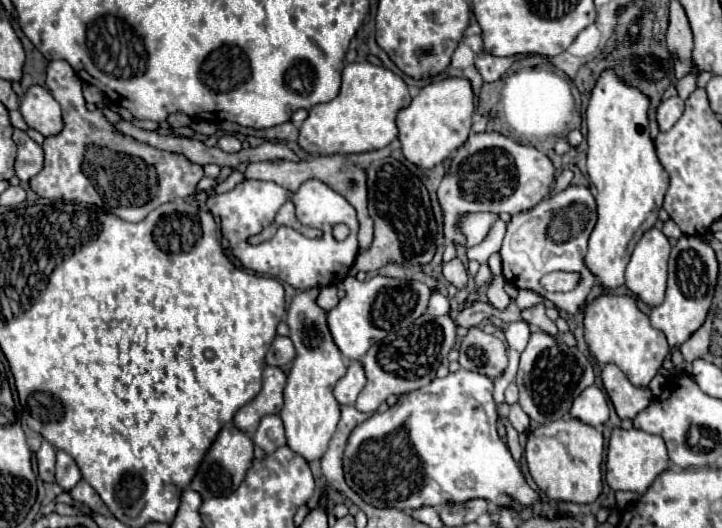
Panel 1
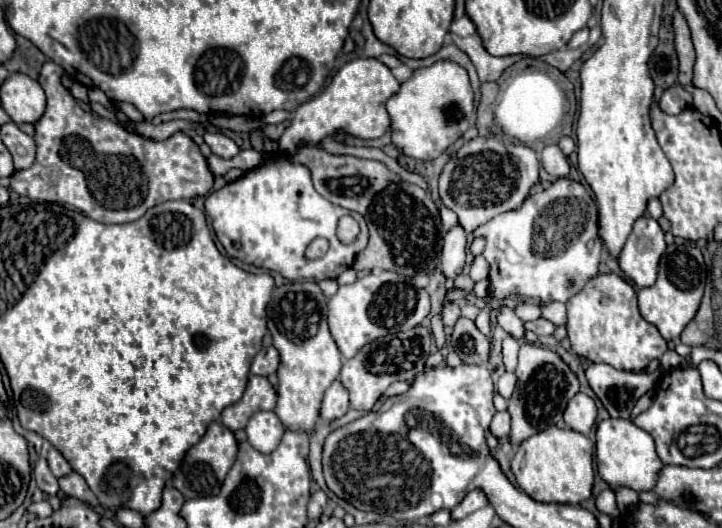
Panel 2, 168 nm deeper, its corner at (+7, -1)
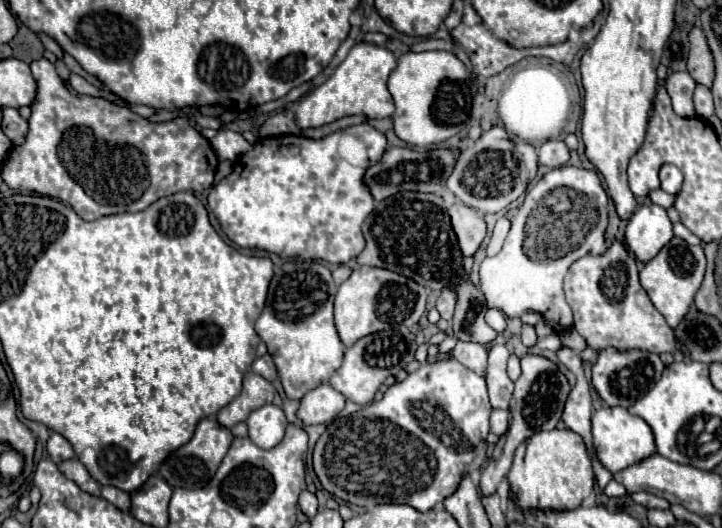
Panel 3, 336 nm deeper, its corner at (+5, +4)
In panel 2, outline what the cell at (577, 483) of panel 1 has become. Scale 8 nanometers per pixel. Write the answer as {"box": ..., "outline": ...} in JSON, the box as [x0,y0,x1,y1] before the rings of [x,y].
{"box":[512,426,594,504],"outline":[[[550,426],[524,440],[512,458],[512,472],[518,486],[536,502],[580,504],[592,495],[594,444],[580,432]]]}

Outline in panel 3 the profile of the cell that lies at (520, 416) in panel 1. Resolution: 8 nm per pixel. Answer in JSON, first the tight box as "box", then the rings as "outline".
{"box":[490,409,510,437],"outline":[[[494,409],[492,415],[490,415],[490,431],[496,433],[498,437],[502,437],[508,429],[508,417],[510,413],[504,411],[504,409]]]}

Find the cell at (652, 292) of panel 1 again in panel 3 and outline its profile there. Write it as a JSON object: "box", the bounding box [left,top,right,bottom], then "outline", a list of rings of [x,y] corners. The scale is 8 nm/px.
{"box":[626,205,672,263],"outline":[[[642,205],[626,227],[626,247],[642,263],[654,259],[658,251],[672,239],[672,223],[666,209],[658,205]]]}

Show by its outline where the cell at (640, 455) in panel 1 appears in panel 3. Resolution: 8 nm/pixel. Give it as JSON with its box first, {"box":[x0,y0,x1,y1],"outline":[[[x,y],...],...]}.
{"box":[592,407,656,473],"outline":[[[602,407],[600,411],[596,411],[592,417],[592,435],[596,457],[610,473],[618,473],[656,453],[650,425],[644,419],[628,413],[628,409],[624,407]]]}

